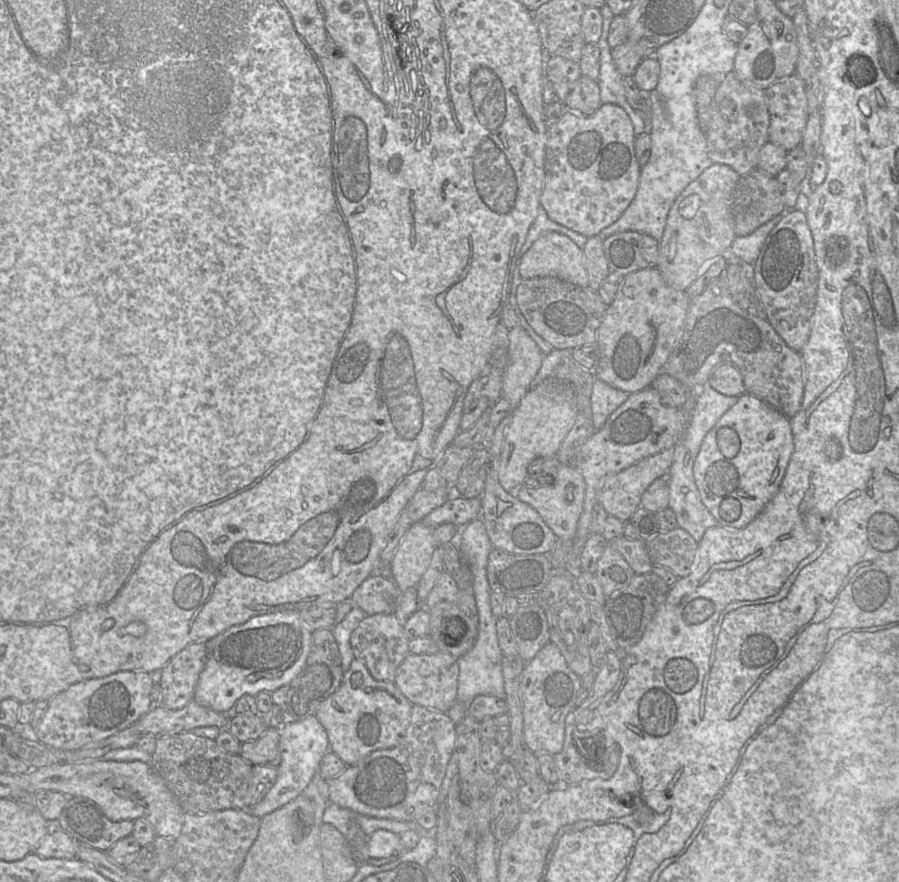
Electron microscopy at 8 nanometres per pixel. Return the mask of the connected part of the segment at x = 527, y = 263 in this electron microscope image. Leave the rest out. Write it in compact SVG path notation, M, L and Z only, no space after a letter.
M559 233L537 239L522 254L518 269L524 280L552 276L580 287L588 285L582 249Z

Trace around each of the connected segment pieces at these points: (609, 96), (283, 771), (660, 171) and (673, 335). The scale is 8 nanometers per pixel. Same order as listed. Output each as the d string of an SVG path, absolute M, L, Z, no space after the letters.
M606 5L600 8L600 12L603 18L602 33L597 42L600 49L600 70L597 80L600 89L600 99L602 104L609 103L621 107L629 116L634 132L637 135L644 131L644 126L626 98L623 76L614 65L611 57L611 48L607 42L609 26L614 15Z
M315 716L277 726L280 731L281 756L277 765L277 779L264 798L251 809L251 813L258 818L281 808L301 795L318 773L322 757L329 751L328 735Z
M653 106L651 119L652 121L650 122L648 132L646 132L651 139L650 157L648 161L641 166L639 185L635 197L623 214L613 224L604 228L596 235L601 239L620 232L637 231L660 241L665 230L669 211L676 198L690 183L697 179L705 169L713 164L708 155L706 134L699 123L697 123L698 126L696 130L686 130L680 126L671 126L670 122L665 122L665 120L660 121L660 119L654 116Z
M658 268L628 274L597 330L599 360L593 370L597 379L628 394L651 387L683 334L690 298L670 287Z

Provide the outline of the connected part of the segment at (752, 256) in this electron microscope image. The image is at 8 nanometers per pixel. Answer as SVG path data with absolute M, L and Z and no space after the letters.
M796 205L793 208L786 208L781 214L775 216L767 223L745 236L736 236L726 255L740 258L747 263L754 263L764 245L769 232L775 225L791 210L798 210Z

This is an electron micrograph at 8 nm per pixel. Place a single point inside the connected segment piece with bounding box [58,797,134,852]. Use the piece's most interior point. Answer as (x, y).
(82, 819)

